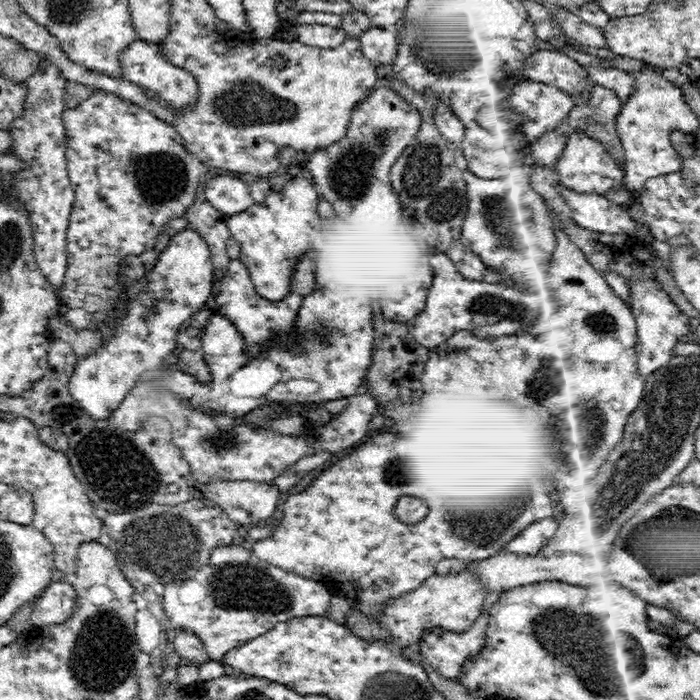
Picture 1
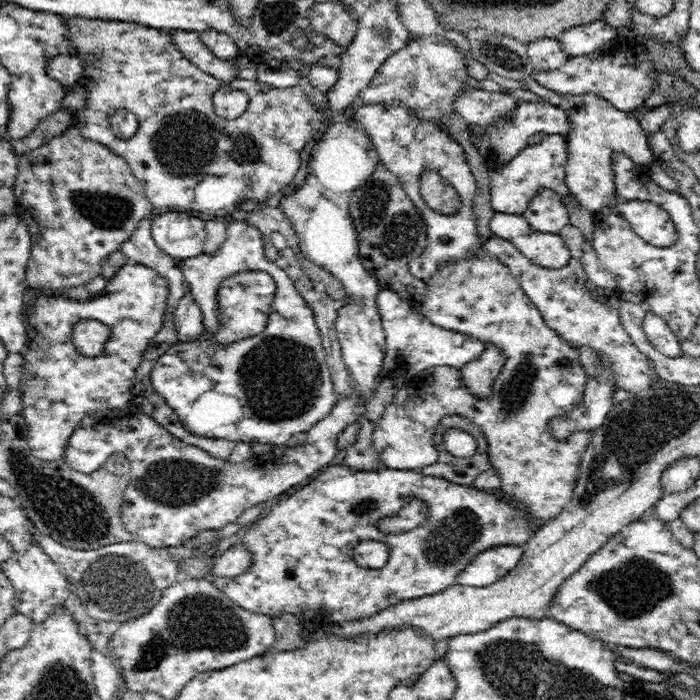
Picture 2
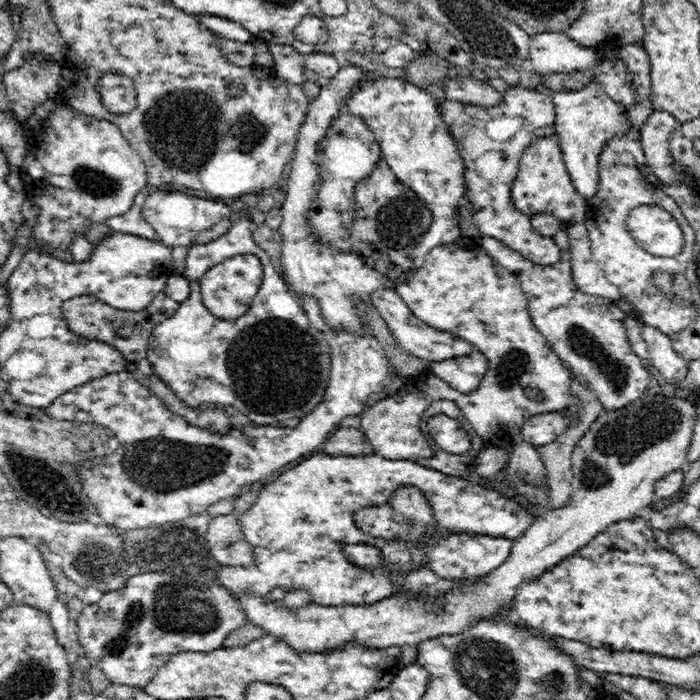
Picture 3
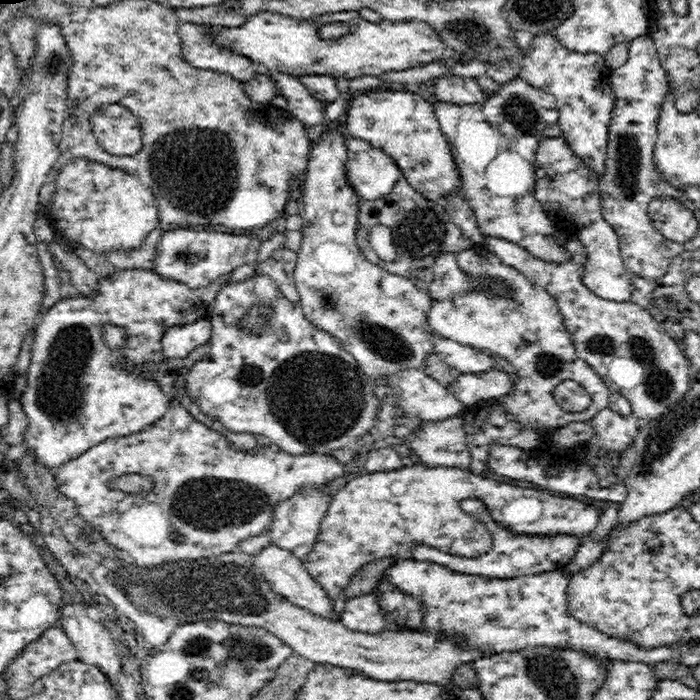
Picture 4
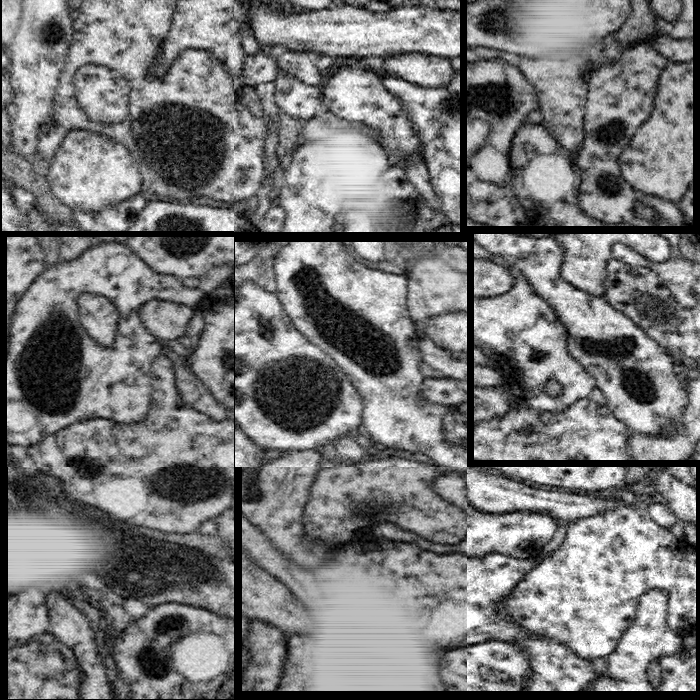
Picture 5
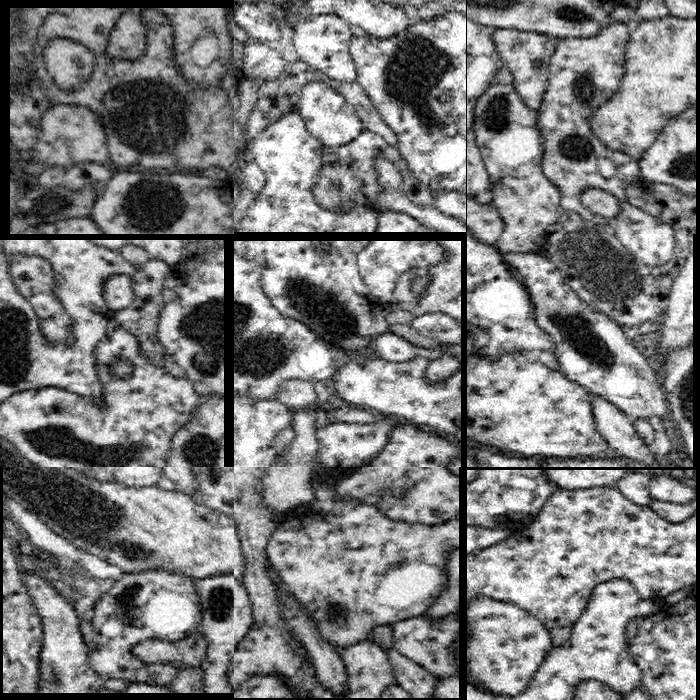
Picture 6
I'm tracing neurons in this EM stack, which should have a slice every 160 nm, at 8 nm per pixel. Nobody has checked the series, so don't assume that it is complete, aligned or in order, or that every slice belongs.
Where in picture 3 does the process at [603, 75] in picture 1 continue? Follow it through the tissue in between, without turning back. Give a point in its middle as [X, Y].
[499, 136]

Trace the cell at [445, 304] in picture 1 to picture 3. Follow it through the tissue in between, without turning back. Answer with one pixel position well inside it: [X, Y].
[415, 335]

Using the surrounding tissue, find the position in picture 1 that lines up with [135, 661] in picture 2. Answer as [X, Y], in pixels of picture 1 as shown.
[177, 622]

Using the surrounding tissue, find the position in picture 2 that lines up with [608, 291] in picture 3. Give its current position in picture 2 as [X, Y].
[614, 288]

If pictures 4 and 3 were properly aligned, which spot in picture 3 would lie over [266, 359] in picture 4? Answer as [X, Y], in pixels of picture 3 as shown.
[235, 326]

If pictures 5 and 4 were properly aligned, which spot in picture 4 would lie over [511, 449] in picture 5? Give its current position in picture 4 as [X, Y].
[532, 460]

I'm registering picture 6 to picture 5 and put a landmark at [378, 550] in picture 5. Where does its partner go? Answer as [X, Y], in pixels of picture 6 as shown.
[332, 517]

